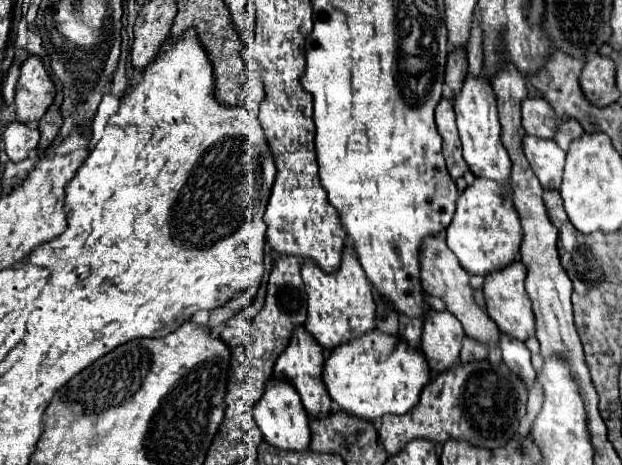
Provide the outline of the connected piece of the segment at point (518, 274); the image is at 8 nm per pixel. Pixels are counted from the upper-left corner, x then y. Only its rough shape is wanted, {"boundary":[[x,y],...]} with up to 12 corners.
{"boundary":[[523,263],[485,277],[487,313],[499,331],[535,337]]}

